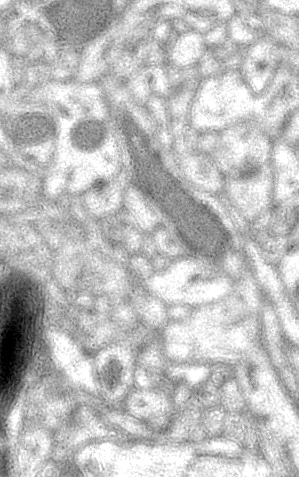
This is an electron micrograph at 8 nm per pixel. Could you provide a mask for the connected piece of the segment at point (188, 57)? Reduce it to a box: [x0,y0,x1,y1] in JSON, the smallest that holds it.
[167,30,208,67]

